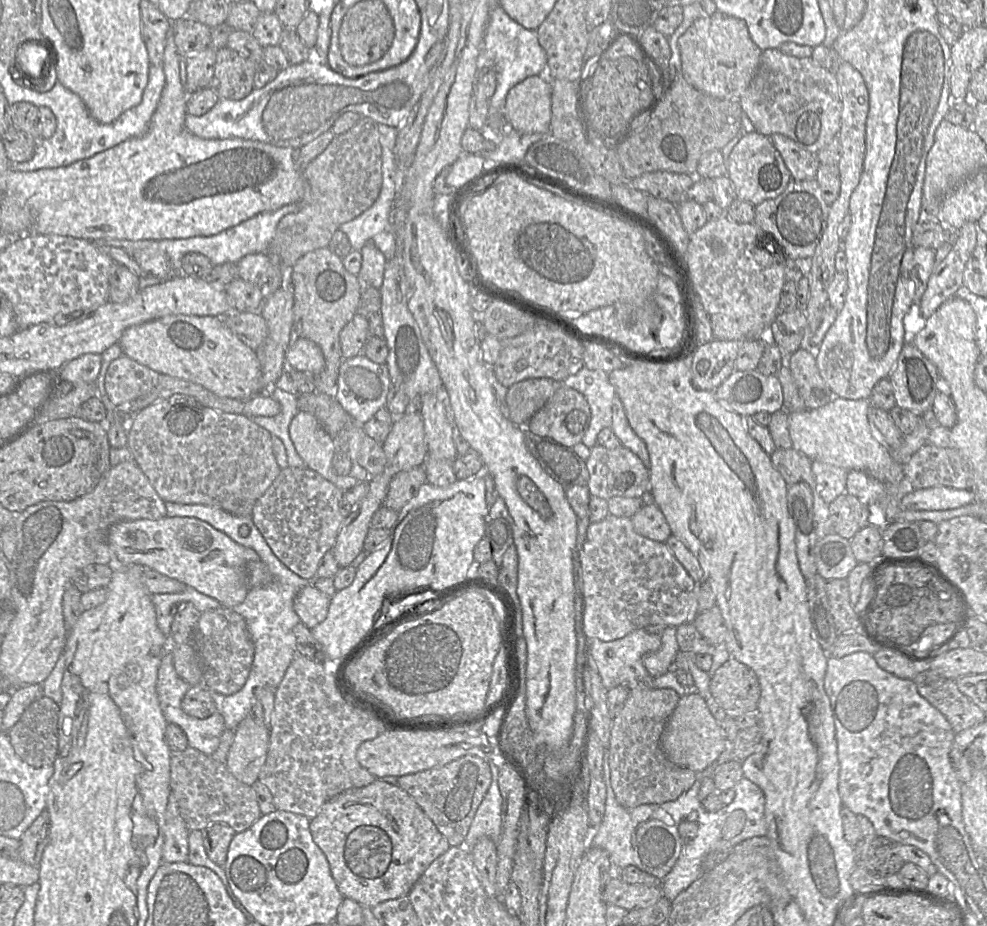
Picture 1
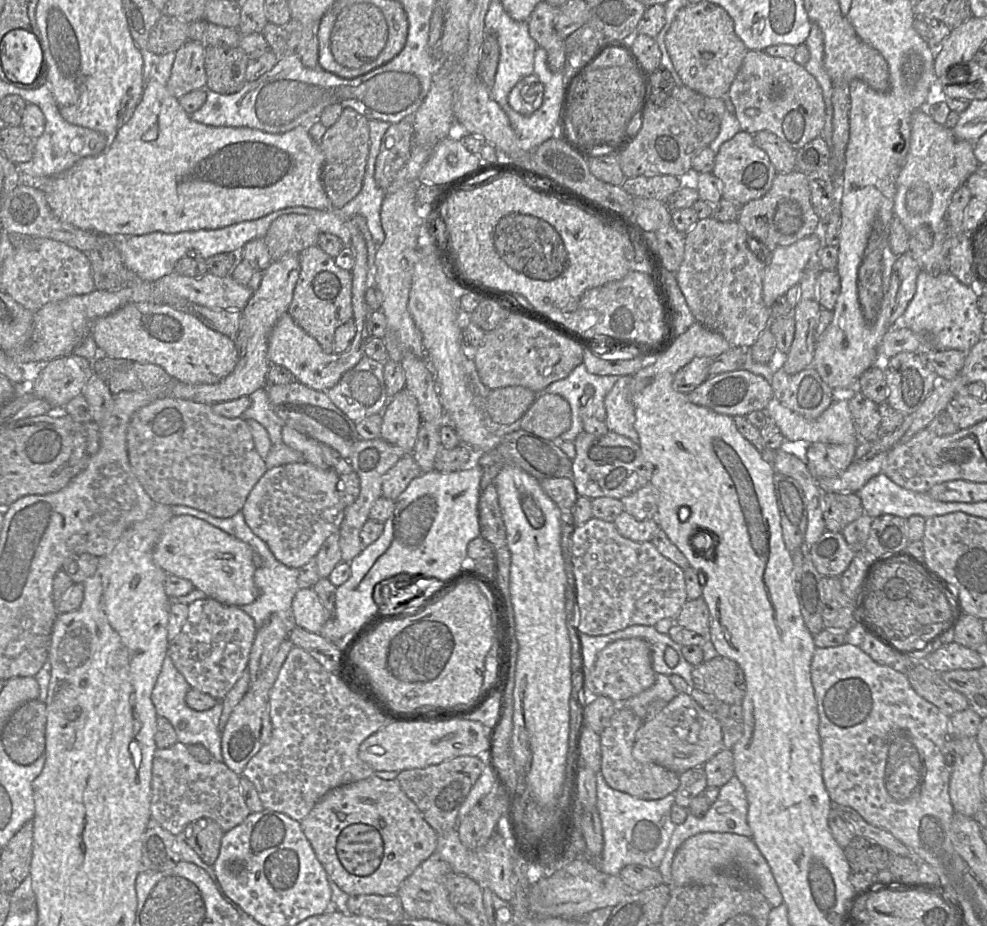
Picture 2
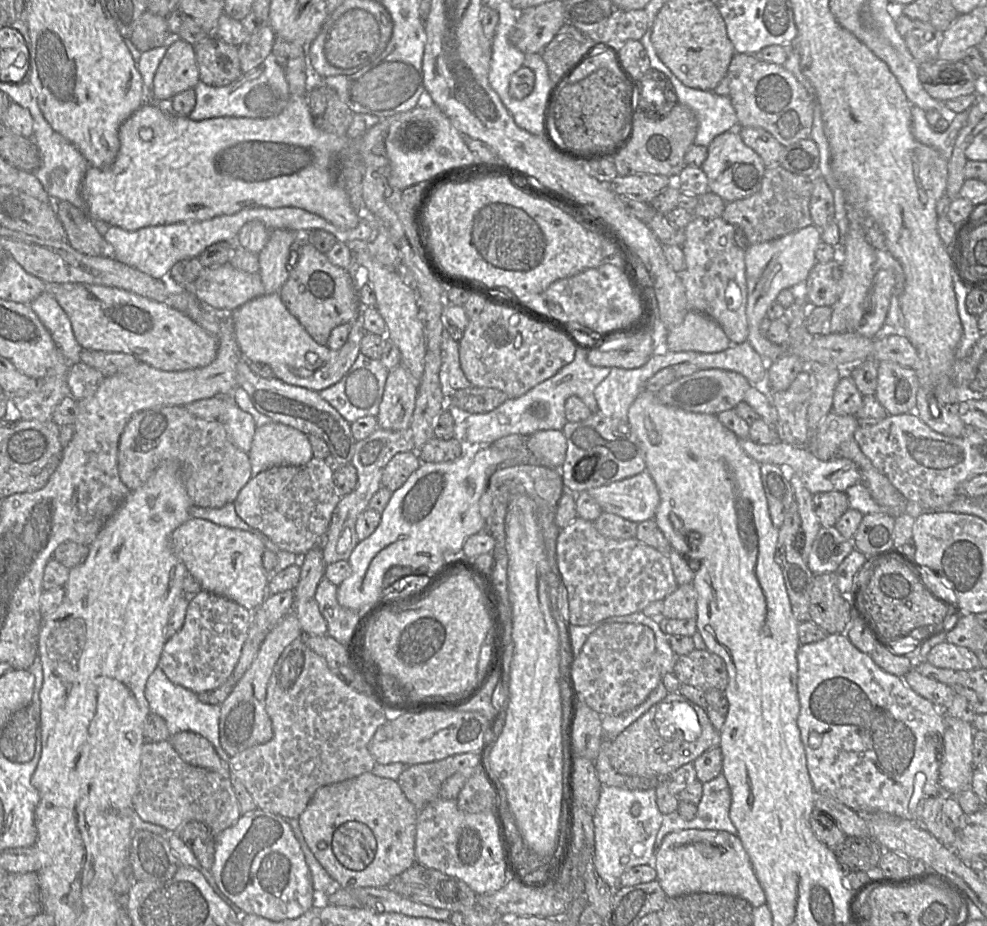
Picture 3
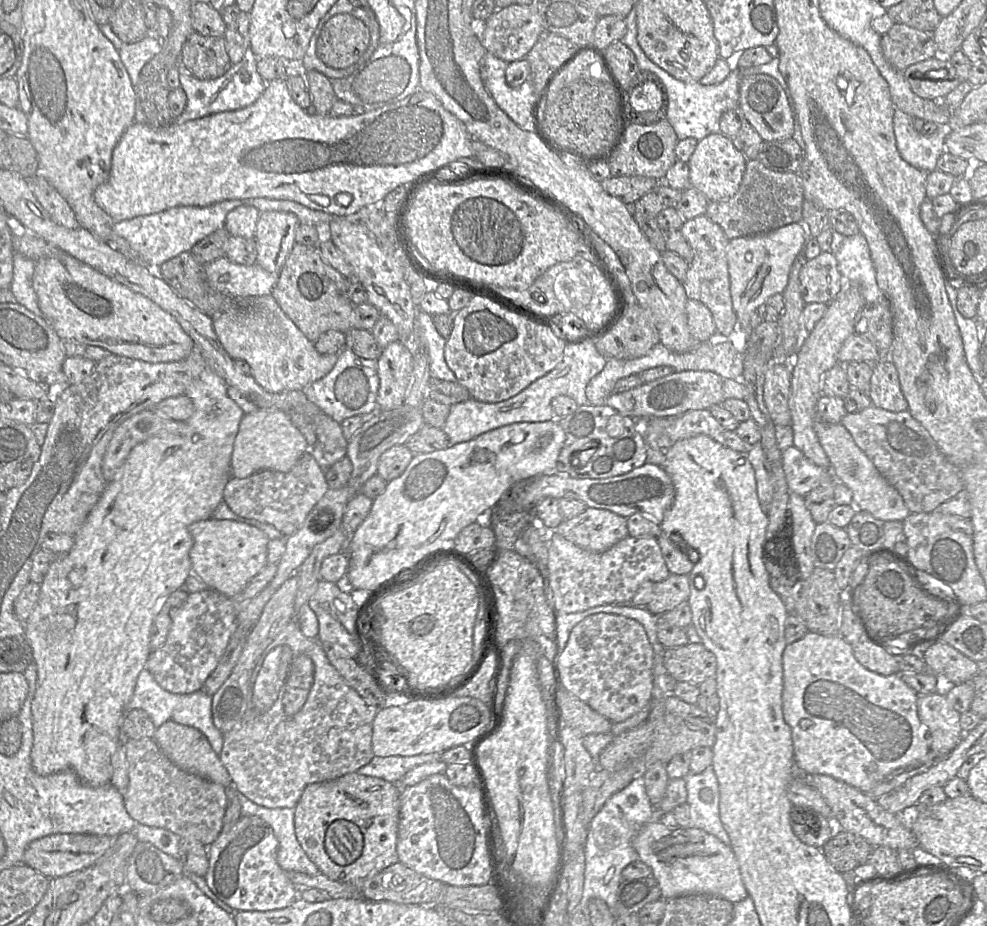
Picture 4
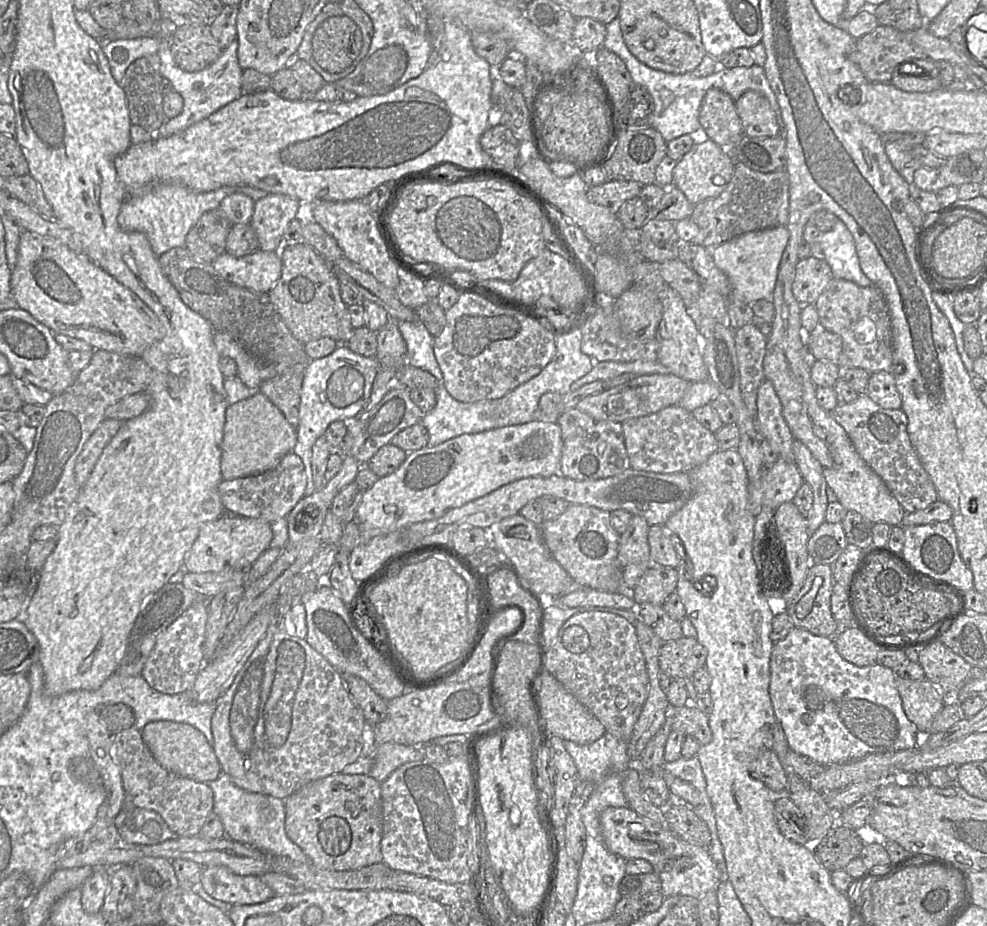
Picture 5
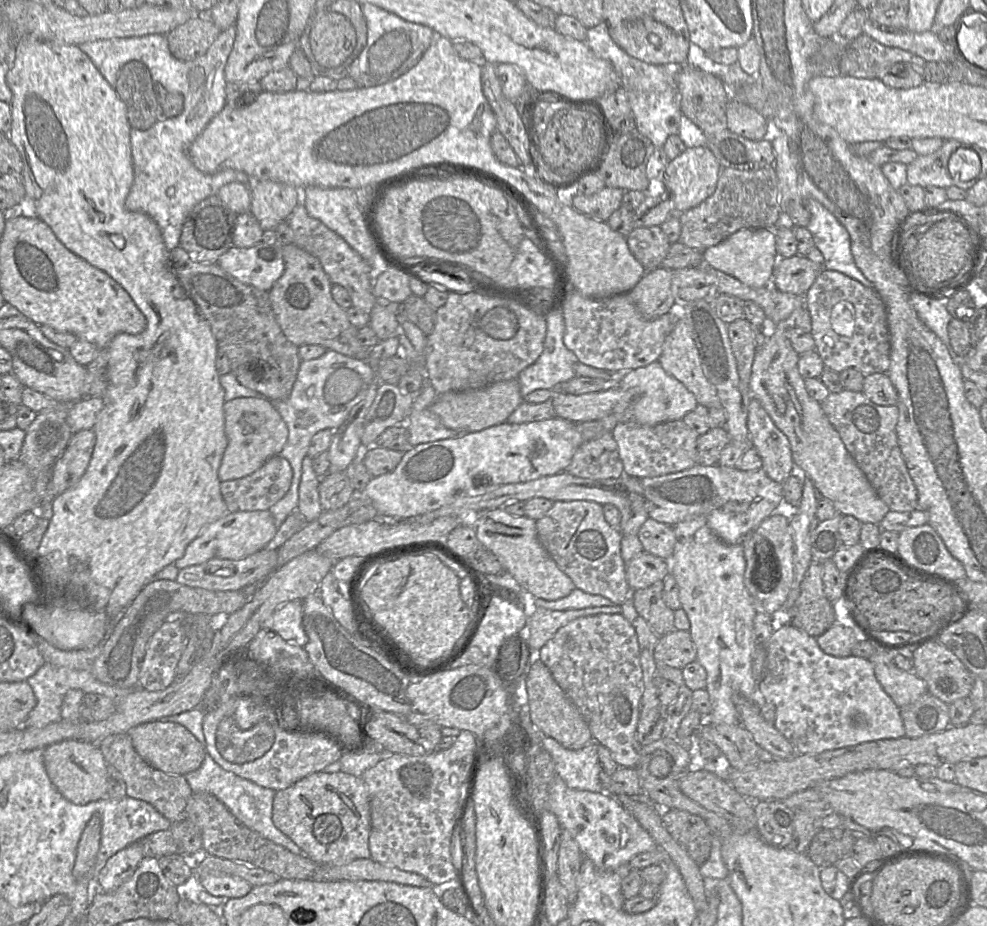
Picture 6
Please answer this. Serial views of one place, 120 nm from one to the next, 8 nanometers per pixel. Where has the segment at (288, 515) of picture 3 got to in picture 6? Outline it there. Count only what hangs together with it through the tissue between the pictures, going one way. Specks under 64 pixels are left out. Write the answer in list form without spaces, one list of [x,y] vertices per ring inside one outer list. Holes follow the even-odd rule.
[[[279,455],[240,479],[221,482],[221,493],[231,513],[269,510],[289,491],[293,470]]]

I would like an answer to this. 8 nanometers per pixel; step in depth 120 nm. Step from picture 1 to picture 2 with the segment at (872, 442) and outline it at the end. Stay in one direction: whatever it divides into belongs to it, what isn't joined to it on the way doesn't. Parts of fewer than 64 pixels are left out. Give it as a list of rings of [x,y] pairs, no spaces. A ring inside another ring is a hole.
[[[774,397],[770,400],[763,412],[774,421],[784,438],[788,441],[795,442],[803,440],[810,444],[816,442],[848,444],[862,441],[853,422],[852,414],[848,406],[848,397],[836,397],[828,409],[814,420],[806,419],[791,411]]]

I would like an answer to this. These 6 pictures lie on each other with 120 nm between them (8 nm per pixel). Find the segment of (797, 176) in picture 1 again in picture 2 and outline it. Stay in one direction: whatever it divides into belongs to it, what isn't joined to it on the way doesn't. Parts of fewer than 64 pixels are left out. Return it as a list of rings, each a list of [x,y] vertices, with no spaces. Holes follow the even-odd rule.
[[[769,131],[753,135],[755,144],[768,155],[777,173],[787,174],[795,170],[796,150]]]

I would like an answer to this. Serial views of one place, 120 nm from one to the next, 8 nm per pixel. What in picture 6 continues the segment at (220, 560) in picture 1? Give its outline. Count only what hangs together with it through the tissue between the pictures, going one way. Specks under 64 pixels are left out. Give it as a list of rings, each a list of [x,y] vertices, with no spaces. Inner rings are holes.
[[[269,510],[230,512],[225,517],[206,526],[188,545],[184,556],[174,564],[182,569],[205,563],[214,558],[241,560],[264,549],[276,533],[275,519]]]

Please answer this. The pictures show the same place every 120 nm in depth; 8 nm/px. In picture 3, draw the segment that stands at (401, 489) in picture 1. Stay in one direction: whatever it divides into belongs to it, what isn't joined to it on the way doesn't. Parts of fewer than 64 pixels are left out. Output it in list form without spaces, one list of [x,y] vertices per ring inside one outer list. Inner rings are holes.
[[[417,452],[396,454],[386,465],[382,474],[382,486],[394,492],[404,485],[410,475],[422,464]]]

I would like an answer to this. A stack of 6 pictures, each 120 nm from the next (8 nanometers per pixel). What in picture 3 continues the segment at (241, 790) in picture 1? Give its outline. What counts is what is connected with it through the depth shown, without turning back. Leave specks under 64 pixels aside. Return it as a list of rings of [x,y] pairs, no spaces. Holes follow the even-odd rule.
[[[169,741],[144,743],[133,809],[144,822],[162,826],[170,832],[177,832],[182,825],[191,820],[202,822],[209,827],[214,837],[235,824],[242,815],[231,780],[216,772],[186,763]]]

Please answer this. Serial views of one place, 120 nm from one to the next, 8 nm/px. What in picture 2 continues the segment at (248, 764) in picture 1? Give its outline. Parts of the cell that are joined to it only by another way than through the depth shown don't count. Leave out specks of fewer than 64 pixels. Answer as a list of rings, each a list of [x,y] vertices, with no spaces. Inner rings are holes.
[[[288,639],[281,643],[269,665],[256,681],[250,685],[225,725],[221,735],[223,762],[239,776],[242,775],[250,759],[259,752],[271,737],[272,725],[269,715],[269,693],[292,647],[293,644]]]

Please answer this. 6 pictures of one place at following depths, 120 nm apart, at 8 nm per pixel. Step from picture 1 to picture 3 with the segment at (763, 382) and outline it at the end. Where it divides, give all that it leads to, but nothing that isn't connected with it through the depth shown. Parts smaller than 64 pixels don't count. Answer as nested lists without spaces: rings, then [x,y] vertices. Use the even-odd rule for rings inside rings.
[[[708,369],[676,378],[672,383],[656,392],[656,396],[662,404],[667,406],[689,412],[717,415],[723,411],[733,410],[740,402],[744,402],[744,394],[750,387],[747,379],[739,373]]]

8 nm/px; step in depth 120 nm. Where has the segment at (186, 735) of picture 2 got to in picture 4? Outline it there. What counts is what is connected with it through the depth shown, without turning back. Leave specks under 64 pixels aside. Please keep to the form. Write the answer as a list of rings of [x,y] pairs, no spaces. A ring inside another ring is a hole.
[[[146,668],[140,672],[133,696],[126,706],[126,709],[140,709],[147,712],[156,728],[166,721],[173,721],[177,724],[198,729],[207,737],[214,752],[219,755],[223,748],[223,734],[213,722],[211,708],[212,697],[204,691],[200,690],[191,694],[168,692],[156,682],[153,675]]]

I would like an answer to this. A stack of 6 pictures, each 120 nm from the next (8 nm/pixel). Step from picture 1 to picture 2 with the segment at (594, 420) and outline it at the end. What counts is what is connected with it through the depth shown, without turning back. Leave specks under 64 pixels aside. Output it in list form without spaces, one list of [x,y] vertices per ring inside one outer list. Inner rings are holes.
[[[584,363],[578,365],[566,378],[551,383],[544,393],[562,396],[571,407],[571,427],[561,434],[560,441],[575,441],[583,429],[583,420],[594,417],[606,419],[604,400],[620,376],[596,375],[587,371]]]

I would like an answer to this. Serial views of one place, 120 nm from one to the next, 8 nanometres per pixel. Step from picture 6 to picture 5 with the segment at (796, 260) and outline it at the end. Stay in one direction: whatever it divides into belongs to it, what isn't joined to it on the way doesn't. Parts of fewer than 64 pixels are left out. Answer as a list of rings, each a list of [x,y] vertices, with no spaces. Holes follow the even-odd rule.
[[[808,257],[798,261],[792,292],[801,305],[813,304],[834,279],[824,259]]]

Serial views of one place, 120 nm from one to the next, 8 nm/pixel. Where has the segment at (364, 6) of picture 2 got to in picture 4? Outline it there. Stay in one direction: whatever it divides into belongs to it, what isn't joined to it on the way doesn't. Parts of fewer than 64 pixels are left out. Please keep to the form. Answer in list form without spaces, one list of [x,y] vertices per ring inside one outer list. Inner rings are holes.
[[[337,14],[322,28],[316,54],[328,67],[344,69],[362,56],[369,42],[369,29],[361,20],[349,14]]]

